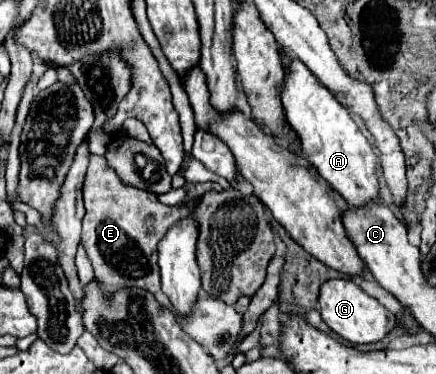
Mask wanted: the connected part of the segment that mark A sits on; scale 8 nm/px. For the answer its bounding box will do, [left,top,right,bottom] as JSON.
[279,58,379,206]

